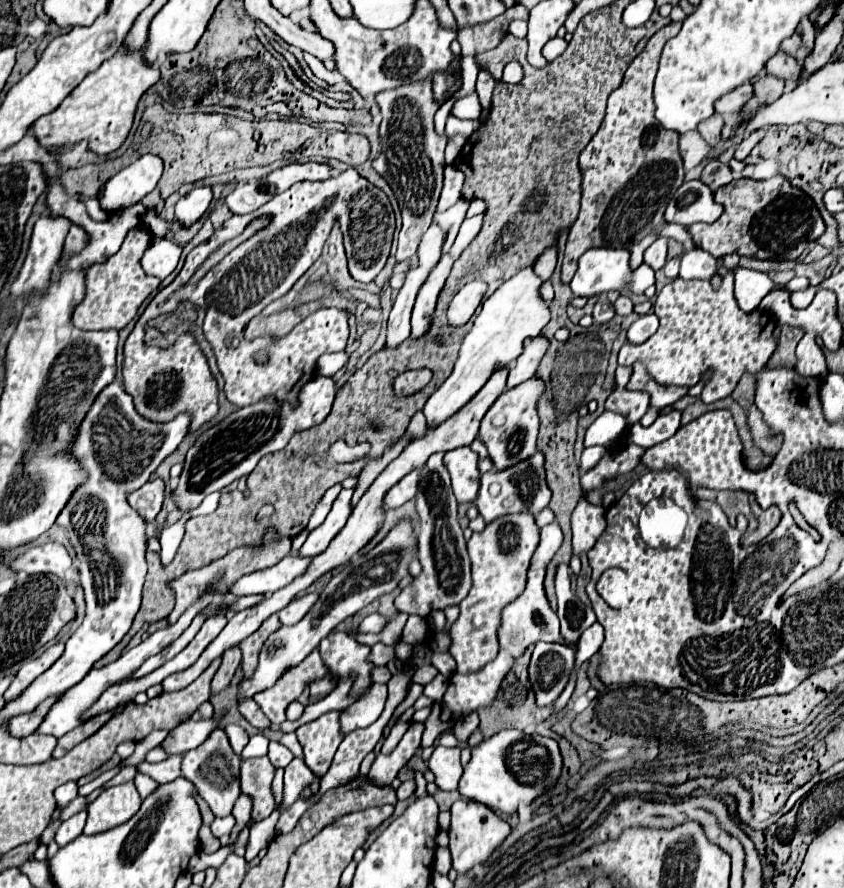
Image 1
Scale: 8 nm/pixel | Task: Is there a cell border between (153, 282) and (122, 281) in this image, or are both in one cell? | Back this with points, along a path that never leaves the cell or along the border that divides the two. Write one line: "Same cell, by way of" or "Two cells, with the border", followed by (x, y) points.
Same cell, by way of (138, 283)

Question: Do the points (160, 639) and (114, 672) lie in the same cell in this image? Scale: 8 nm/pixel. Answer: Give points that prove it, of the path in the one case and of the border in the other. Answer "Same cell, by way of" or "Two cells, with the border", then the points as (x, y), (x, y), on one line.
Same cell, by way of (137, 657)

